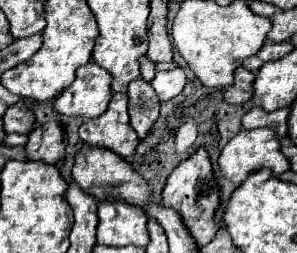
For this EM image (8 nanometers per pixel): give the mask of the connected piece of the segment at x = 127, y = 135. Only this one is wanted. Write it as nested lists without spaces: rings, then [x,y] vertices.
[[[113,93],[103,115],[83,121],[83,125],[79,127],[79,137],[91,147],[107,147],[121,157],[131,155],[139,143],[139,137],[129,125],[127,95]]]

